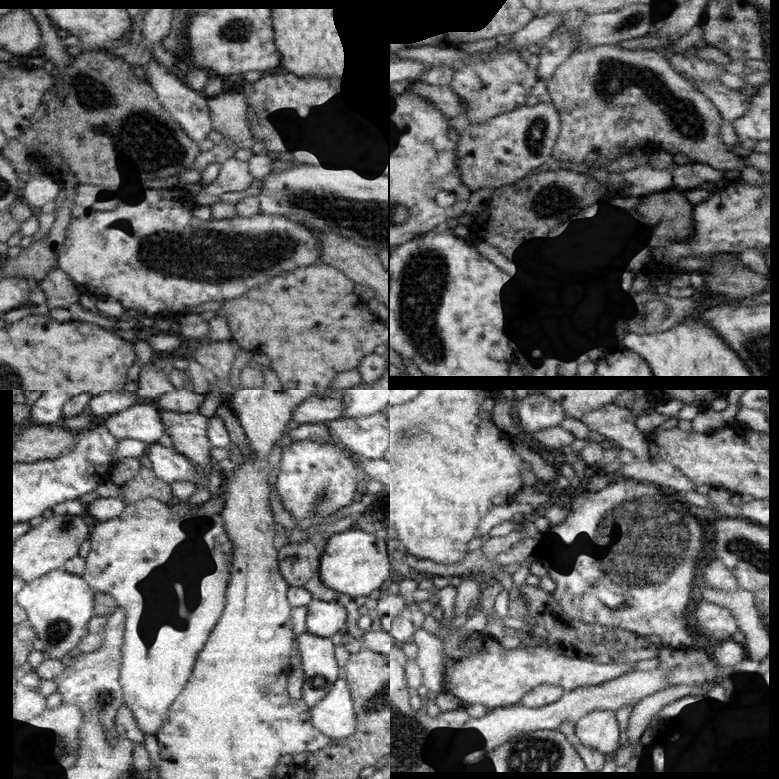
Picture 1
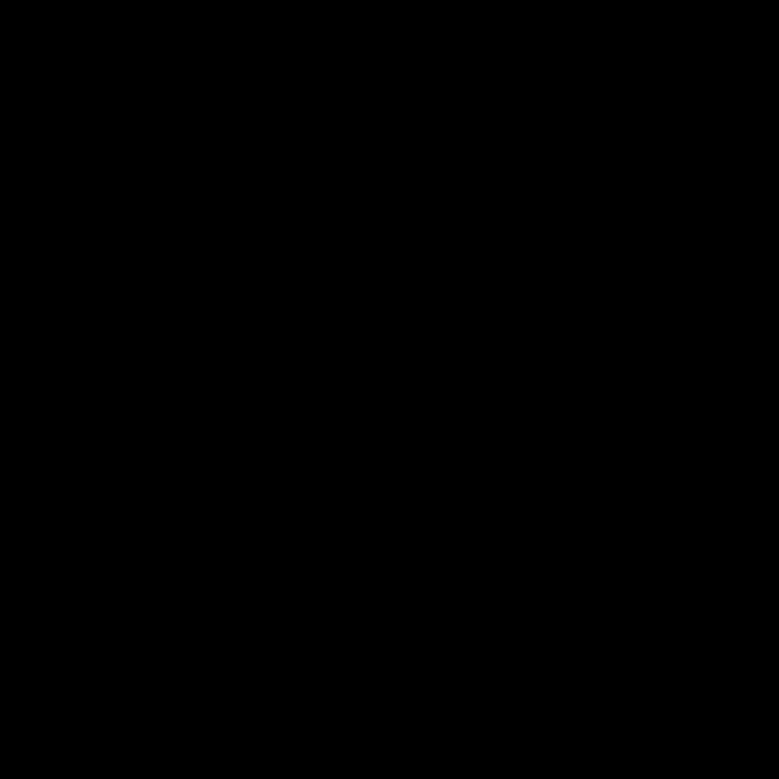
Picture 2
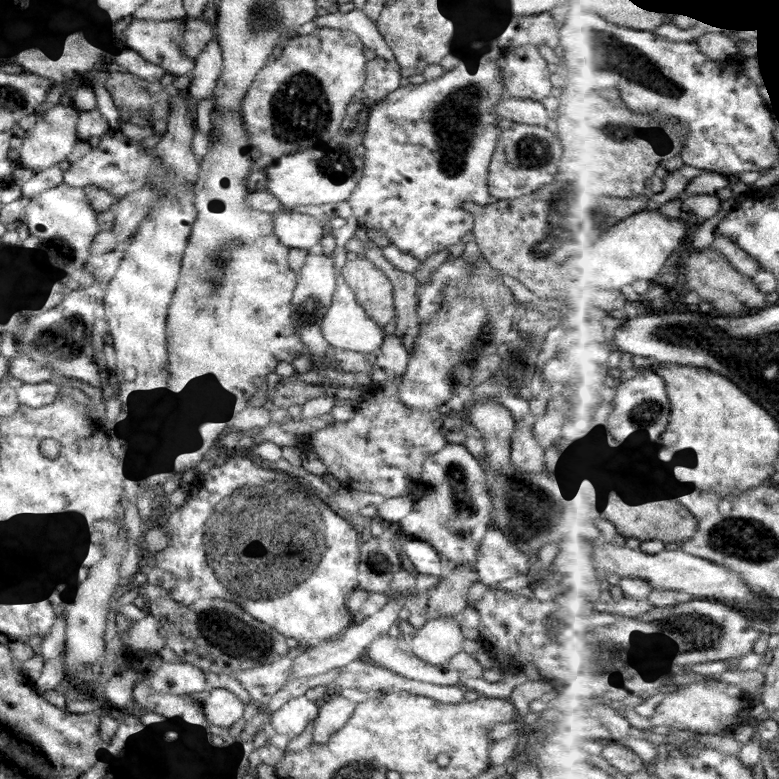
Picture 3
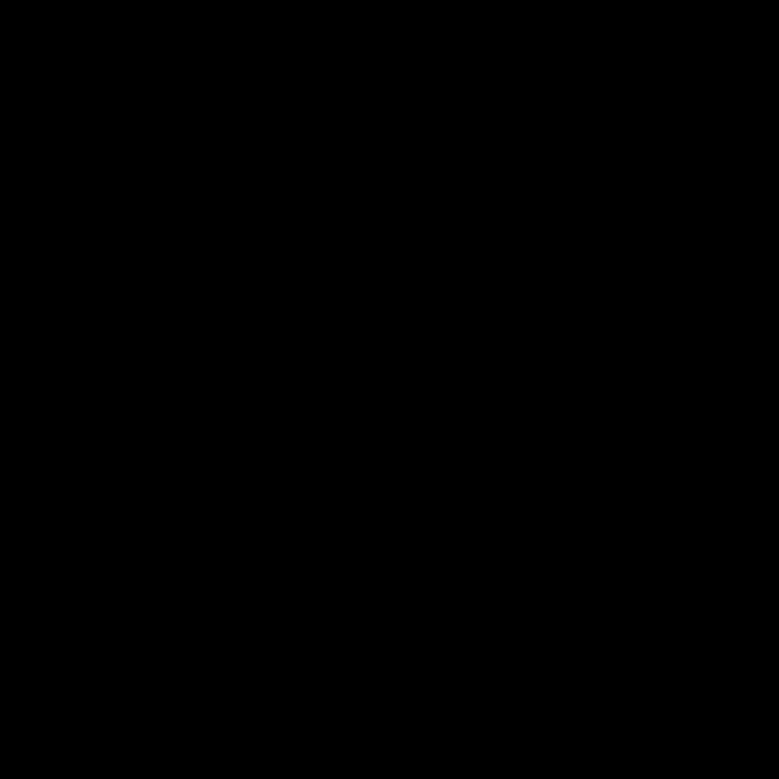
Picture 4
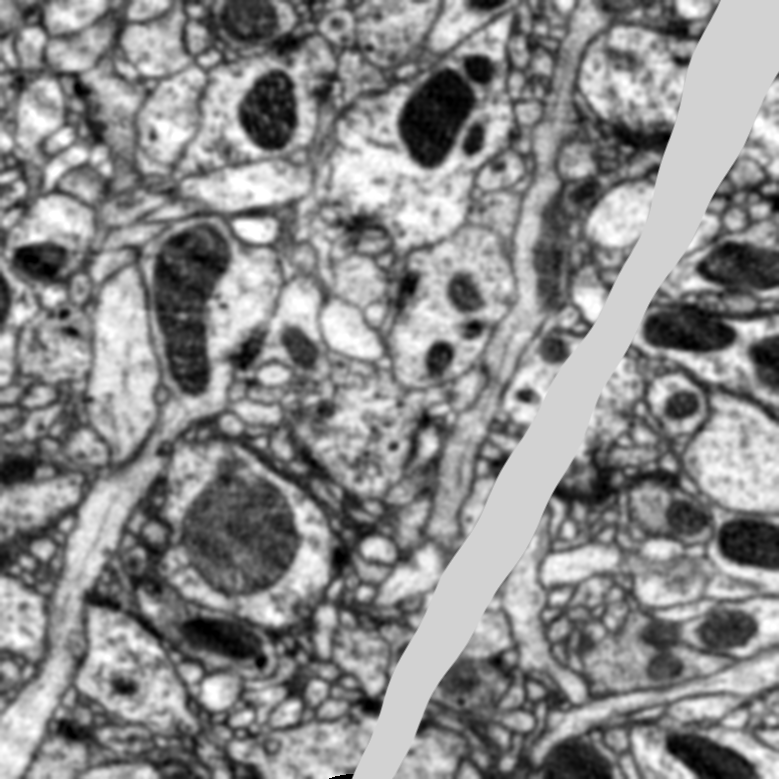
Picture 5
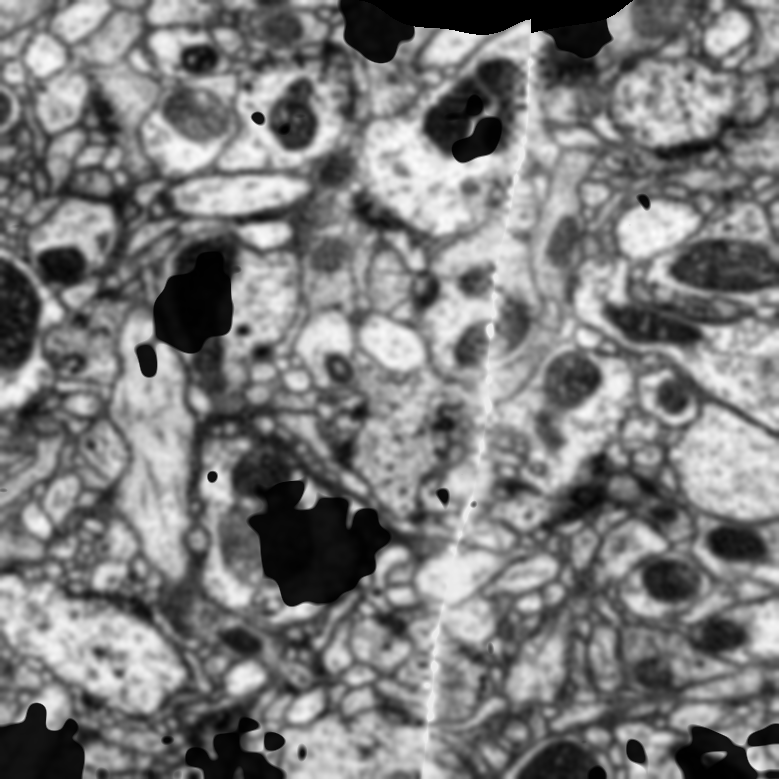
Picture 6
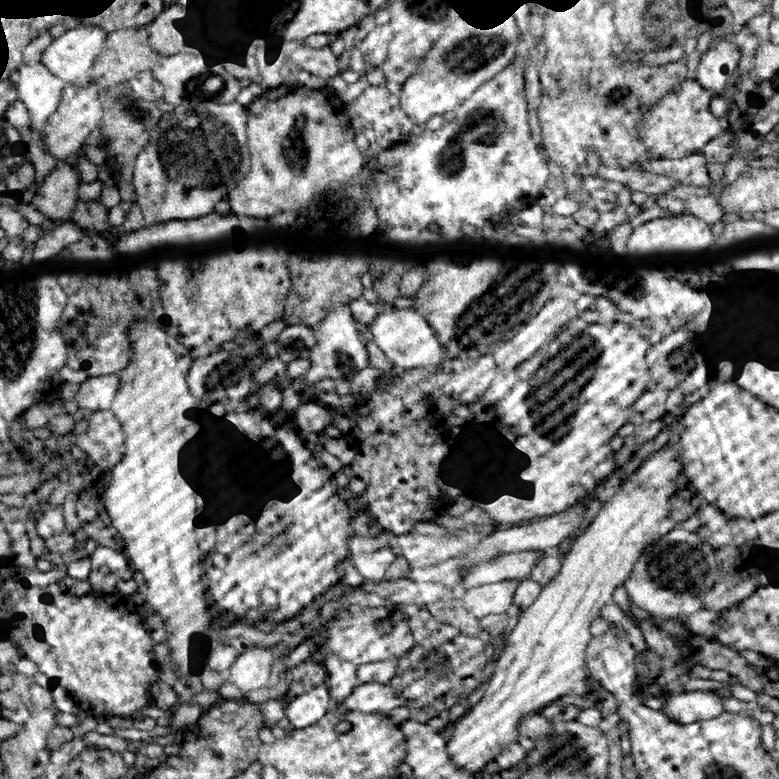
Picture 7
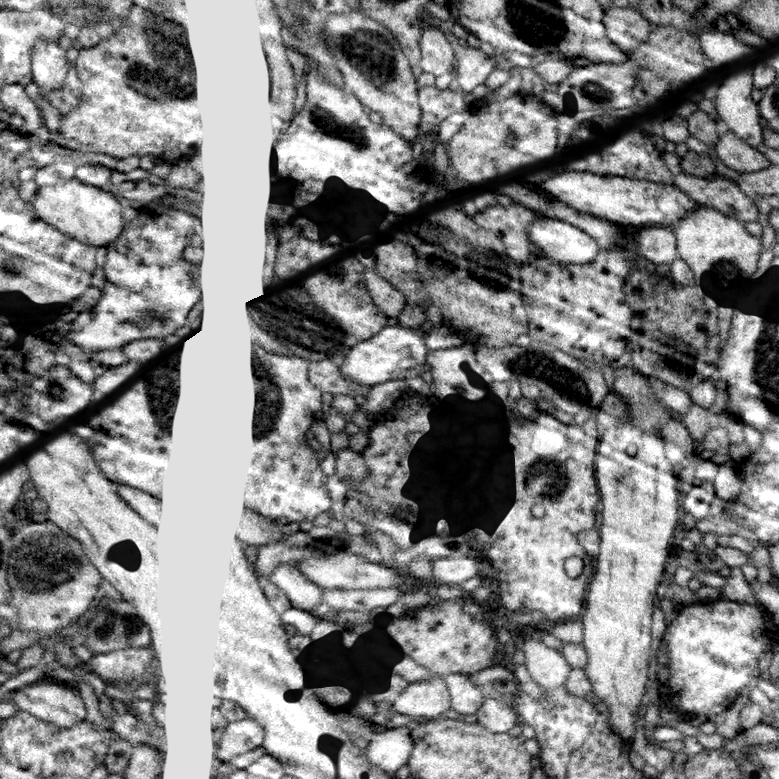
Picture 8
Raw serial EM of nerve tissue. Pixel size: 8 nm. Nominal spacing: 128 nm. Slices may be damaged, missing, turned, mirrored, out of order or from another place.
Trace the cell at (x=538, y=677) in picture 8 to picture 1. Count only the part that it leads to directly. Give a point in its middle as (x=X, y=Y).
(x=599, y=729)

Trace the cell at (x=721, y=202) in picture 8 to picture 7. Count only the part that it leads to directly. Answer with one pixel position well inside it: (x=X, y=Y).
(x=62, y=233)

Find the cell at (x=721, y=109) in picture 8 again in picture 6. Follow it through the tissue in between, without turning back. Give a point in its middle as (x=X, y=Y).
(x=44, y=56)

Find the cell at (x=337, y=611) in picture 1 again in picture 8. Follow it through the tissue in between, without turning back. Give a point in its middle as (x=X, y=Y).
(x=553, y=238)

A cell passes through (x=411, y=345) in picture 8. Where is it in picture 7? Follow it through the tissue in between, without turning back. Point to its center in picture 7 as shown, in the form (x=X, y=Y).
(x=404, y=339)

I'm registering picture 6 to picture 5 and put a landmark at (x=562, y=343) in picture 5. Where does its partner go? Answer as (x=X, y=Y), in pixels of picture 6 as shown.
(x=581, y=361)

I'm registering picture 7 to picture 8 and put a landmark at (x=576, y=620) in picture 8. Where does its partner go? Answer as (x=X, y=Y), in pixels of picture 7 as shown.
(x=229, y=614)

